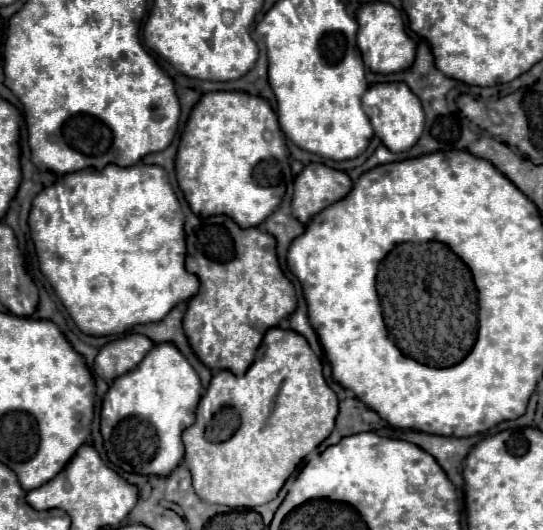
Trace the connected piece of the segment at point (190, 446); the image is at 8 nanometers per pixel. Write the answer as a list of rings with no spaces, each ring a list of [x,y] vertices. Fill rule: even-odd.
[[[280,327],[268,329],[262,339],[262,345],[258,347],[256,359],[245,375],[234,375],[232,371],[218,371],[212,377],[202,401],[198,403],[194,425],[182,433],[182,441],[186,447],[184,463],[190,469],[194,491],[202,501],[226,507],[242,505],[244,509],[254,509],[258,505],[272,501],[286,483],[286,479],[296,471],[300,461],[330,435],[330,431],[334,429],[336,415],[338,415],[338,397],[328,387],[322,375],[322,363],[310,349],[306,337],[294,333],[292,329],[280,329]],[[224,405],[238,409],[242,419],[240,429],[238,433],[234,433],[234,437],[230,437],[224,443],[210,443],[204,437],[202,411],[220,409]]]

